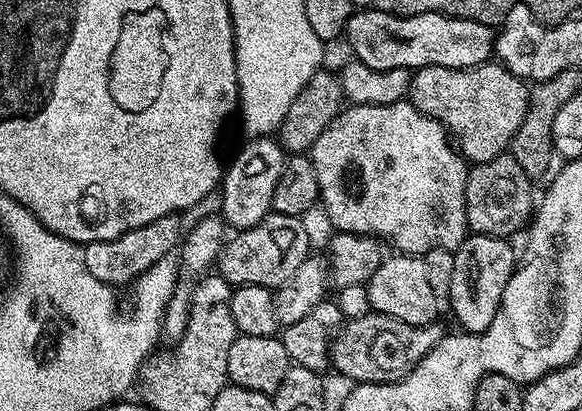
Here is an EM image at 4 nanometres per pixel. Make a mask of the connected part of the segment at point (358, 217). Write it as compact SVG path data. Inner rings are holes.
M403 100L396 104L384 104L383 106L355 106L343 109L324 132L316 140L316 144L310 147L308 157L312 168L315 170L316 184L318 185L318 197L320 206L326 209L326 214L330 217L330 222L334 225L335 231L347 230L353 234L369 234L383 243L391 242L395 251L411 256L421 256L427 254L429 250L444 248L455 251L461 242L468 237L468 227L466 225L466 175L468 173L467 163L461 154L452 145L446 129L434 118L429 118L424 112L420 112L414 107L414 103Z

